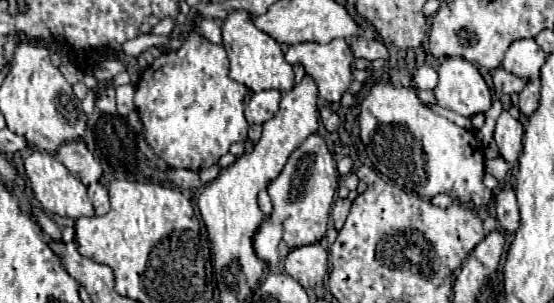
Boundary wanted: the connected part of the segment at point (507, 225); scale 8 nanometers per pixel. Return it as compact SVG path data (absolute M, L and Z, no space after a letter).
M503 188L495 196L495 208L497 208L497 222L499 226L513 234L519 228L519 208L513 188Z

